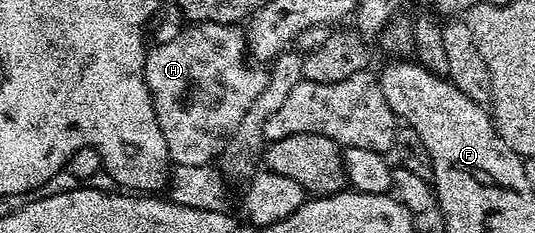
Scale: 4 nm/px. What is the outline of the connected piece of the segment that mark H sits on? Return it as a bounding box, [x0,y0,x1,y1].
[143,22,268,166]

